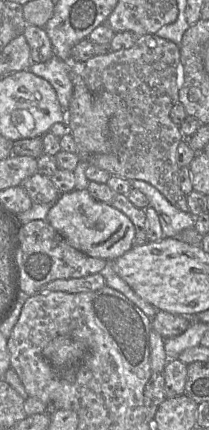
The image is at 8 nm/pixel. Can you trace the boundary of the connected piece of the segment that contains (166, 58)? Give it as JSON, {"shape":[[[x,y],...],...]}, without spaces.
{"shape":[[[146,34],[138,38],[128,49],[114,51],[105,55],[95,55],[80,66],[80,76],[88,90],[93,94],[109,92],[122,101],[122,109],[109,120],[111,152],[95,154],[86,158],[89,165],[94,165],[129,181],[142,180],[155,187],[176,208],[190,212],[186,196],[179,185],[177,164],[177,148],[184,139],[180,128],[170,118],[172,107],[179,102],[181,62],[179,45],[156,34]]]}

